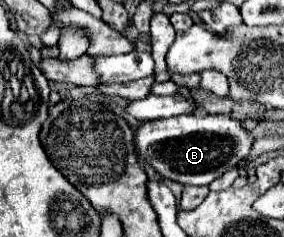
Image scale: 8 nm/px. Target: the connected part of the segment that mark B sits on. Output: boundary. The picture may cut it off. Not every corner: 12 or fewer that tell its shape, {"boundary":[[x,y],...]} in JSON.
{"boundary":[[227,114],[143,122],[135,144],[163,178],[207,186],[249,158]]}

